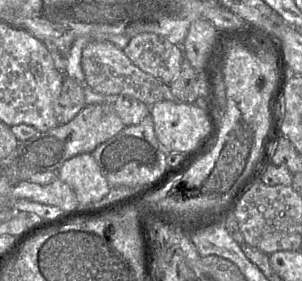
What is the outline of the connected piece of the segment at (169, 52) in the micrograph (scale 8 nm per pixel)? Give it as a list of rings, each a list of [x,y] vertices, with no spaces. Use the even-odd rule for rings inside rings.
[[[154,33],[133,37],[123,52],[139,69],[168,85],[180,73],[184,58],[182,46]]]

